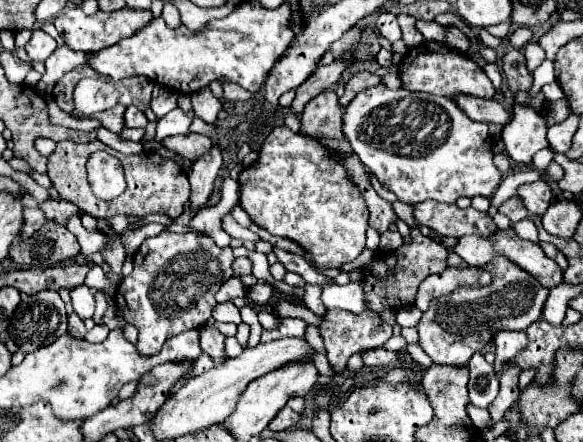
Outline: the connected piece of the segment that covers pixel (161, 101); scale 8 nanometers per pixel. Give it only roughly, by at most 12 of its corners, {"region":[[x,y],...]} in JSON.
{"region":[[164,89],[150,101],[158,119],[176,109],[176,91]]}

